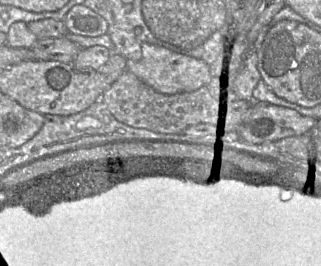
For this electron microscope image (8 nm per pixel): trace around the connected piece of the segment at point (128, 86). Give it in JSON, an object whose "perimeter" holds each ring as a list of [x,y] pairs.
{"perimeter":[[[125,69],[103,92],[101,98],[113,116],[127,125],[164,133],[181,133],[191,125],[207,123],[222,131],[223,107],[212,97],[207,86],[190,92],[164,94],[145,84]]]}

